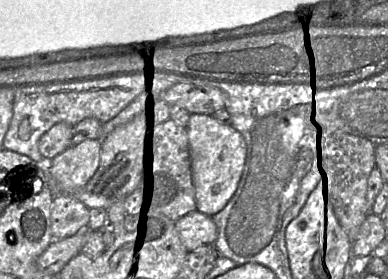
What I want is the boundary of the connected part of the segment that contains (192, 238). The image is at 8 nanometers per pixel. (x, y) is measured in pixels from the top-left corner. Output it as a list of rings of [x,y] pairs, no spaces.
[[[197,209],[175,220],[175,228],[183,246],[188,252],[207,245],[215,245],[218,230],[212,216]]]

